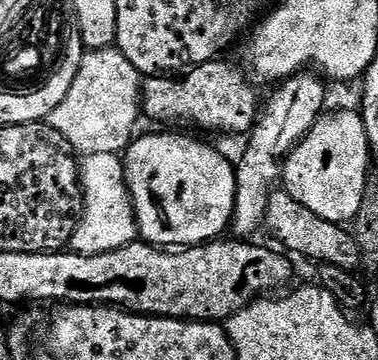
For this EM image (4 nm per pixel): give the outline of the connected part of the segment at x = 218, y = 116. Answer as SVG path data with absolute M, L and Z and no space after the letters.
M215 59L213 61L209 61L208 63L204 63L203 65L193 66L193 68L191 68L189 72L187 72L185 76L183 76L187 76L186 78L183 79L183 81L170 81L174 79L171 79L169 76L166 75L147 76L142 83L140 108L141 112L145 114L145 116L147 113L147 115L150 116L151 119L154 121L191 121L191 123L194 124L196 128L211 129L211 131L214 133L242 133L242 135L249 134L250 130L254 128L254 122L258 120L258 115L260 112L260 101L258 105L258 93L256 90L253 89L252 86L250 86L251 78L247 76L245 72L243 72L244 74L242 74L236 66L229 65L228 62L222 60L226 59Z

